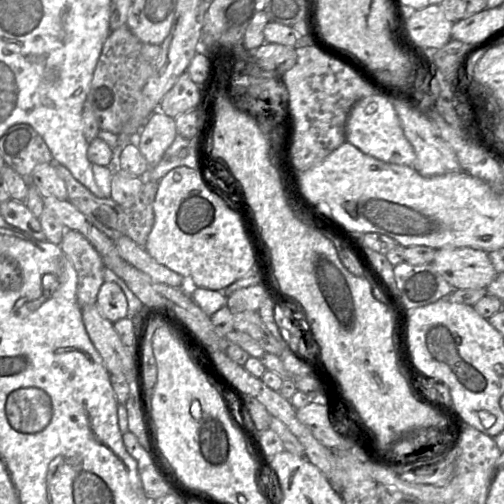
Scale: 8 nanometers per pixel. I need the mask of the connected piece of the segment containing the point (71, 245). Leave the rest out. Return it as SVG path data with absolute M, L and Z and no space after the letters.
M66 230L61 250L69 258L77 272L77 303L80 308L96 304L97 295L104 280L102 257L79 232Z

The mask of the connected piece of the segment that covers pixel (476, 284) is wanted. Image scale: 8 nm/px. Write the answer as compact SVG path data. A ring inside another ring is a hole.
M472 248L436 250L430 264L453 289L486 288L498 275L488 253Z

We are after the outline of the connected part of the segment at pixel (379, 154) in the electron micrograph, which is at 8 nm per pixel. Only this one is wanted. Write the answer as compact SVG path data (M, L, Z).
M376 93L352 106L345 124L345 138L362 153L386 163L412 166L415 161L415 151L404 135L392 100Z

